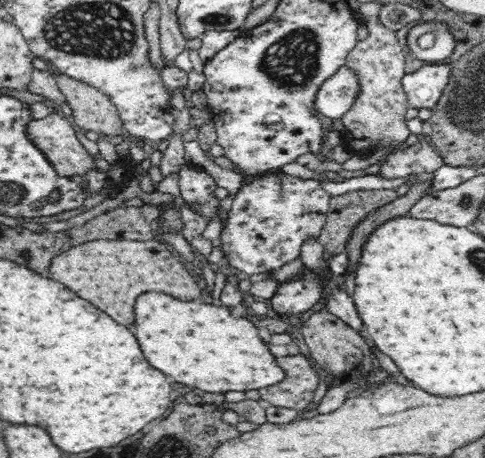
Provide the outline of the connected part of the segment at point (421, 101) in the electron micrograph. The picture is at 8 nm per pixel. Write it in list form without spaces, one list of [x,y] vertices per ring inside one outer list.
[[[421,63],[417,71],[405,74],[401,83],[408,99],[408,108],[431,109],[442,100],[442,91],[448,84],[449,63]]]

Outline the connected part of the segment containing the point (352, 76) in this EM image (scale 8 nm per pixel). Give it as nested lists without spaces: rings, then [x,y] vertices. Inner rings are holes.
[[[344,64],[316,91],[315,110],[326,118],[340,118],[351,109],[359,92],[356,73]]]

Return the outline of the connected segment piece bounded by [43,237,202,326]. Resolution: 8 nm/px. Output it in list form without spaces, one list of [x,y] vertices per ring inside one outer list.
[[[156,237],[148,242],[118,239],[118,240],[93,240],[88,244],[80,244],[80,246],[74,246],[66,252],[62,252],[59,256],[56,256],[52,260],[52,264],[48,267],[43,276],[54,280],[55,282],[66,284],[70,290],[74,290],[80,298],[92,302],[96,308],[100,308],[102,312],[106,312],[108,316],[112,316],[116,322],[120,324],[134,324],[134,300],[144,294],[144,292],[164,292],[164,294],[170,294],[170,296],[176,296],[180,300],[201,300],[202,289],[200,285],[197,285],[192,278],[193,274],[188,272],[180,262],[178,258],[172,254],[172,252],[166,252],[164,244],[156,242]]]

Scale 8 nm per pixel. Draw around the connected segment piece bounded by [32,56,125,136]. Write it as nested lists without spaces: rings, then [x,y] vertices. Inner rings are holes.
[[[36,56],[32,59],[32,67],[34,69],[48,71],[57,82],[60,92],[65,96],[72,115],[70,118],[74,118],[77,129],[85,132],[91,130],[91,132],[97,132],[98,134],[106,134],[108,136],[123,135],[125,133],[123,128],[123,122],[121,121],[119,112],[116,106],[112,104],[107,94],[104,94],[100,89],[90,86],[90,84],[83,83],[81,80],[69,77],[68,75],[62,75],[49,63]]]

